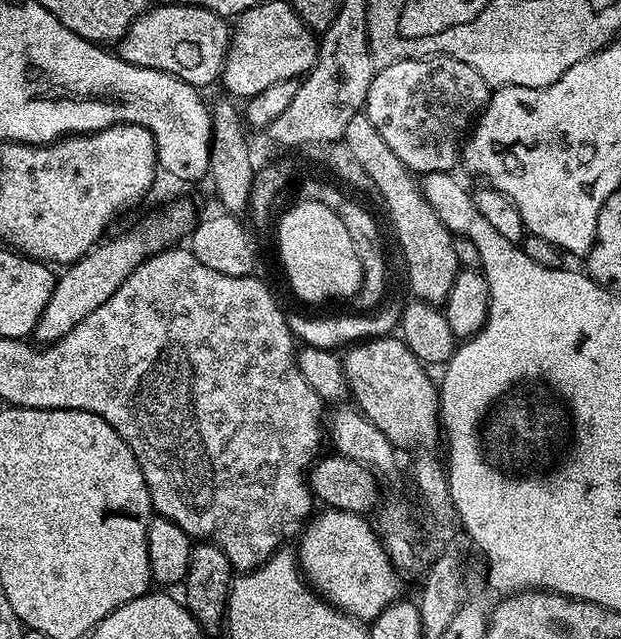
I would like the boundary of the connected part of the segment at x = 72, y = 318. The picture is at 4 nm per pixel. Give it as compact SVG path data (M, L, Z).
M174 200L167 208L160 209L152 216L144 217L135 228L128 229L123 236L116 237L108 244L107 242L95 244L89 252L85 252L79 260L69 265L63 271L66 272L63 276L61 273L55 279L52 298L48 298L48 306L44 306L44 312L36 322L32 333L33 339L38 339L39 341L35 341L42 346L55 344L64 334L68 334L68 330L84 322L84 318L92 314L92 310L104 306L104 302L108 302L108 298L112 298L112 294L120 290L124 278L128 278L128 274L132 274L136 266L143 264L150 256L177 245L181 241L178 239L182 235L183 239L193 229L195 223L193 206L186 200Z

